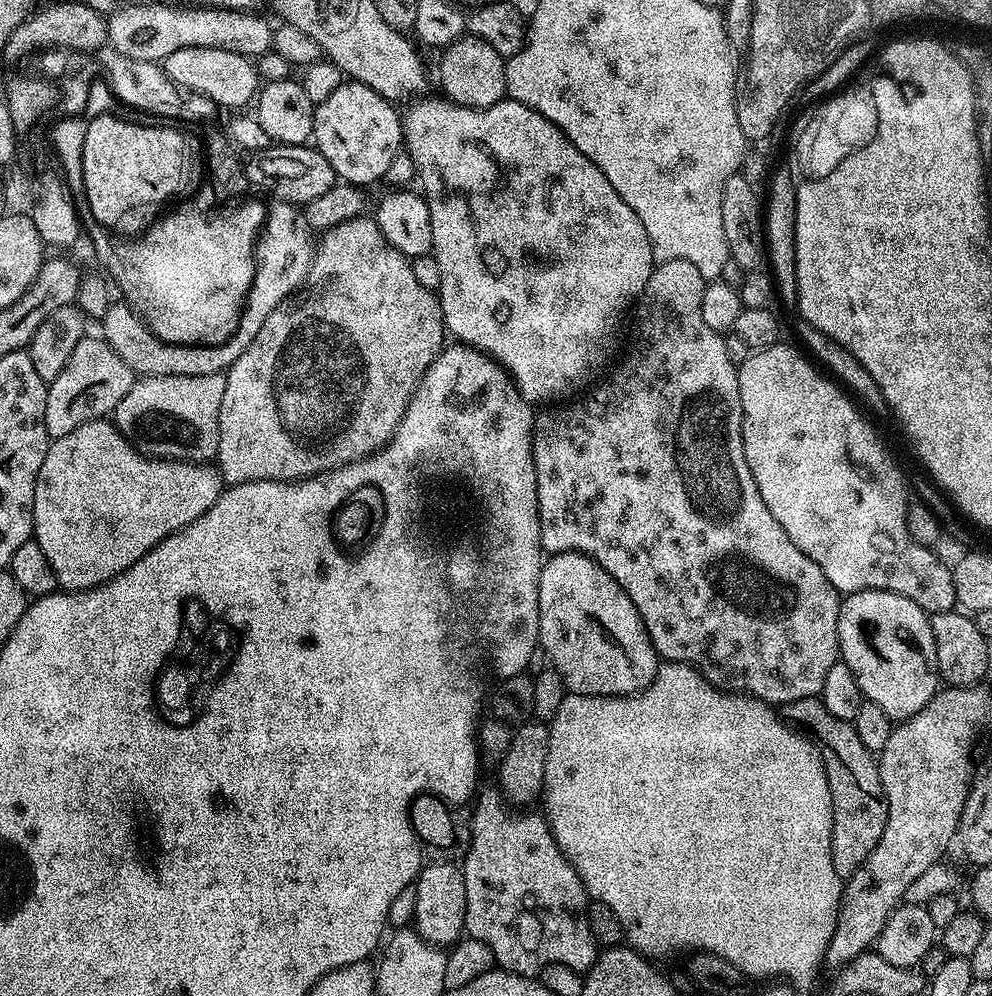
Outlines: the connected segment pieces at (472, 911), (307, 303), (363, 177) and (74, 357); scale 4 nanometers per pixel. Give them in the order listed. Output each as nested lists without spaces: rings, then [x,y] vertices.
[[[482,792],[475,797],[472,837],[462,863],[466,882],[465,933],[473,940],[486,942],[496,964],[505,972],[535,977],[548,964],[562,962],[562,966],[587,973],[596,963],[598,947],[596,936],[584,917],[584,907],[590,904],[590,897],[576,873],[576,865],[565,855],[551,823],[544,816],[536,812],[511,812],[498,793]]]
[[[363,214],[334,225],[319,237],[318,247],[311,261],[312,268],[307,279],[312,282],[312,289],[309,290],[308,297],[289,312],[278,310],[270,314],[270,318],[266,318],[266,326],[258,330],[254,342],[250,342],[244,353],[228,367],[226,394],[222,394],[222,410],[218,410],[218,450],[215,459],[225,485],[245,484],[255,480],[306,480],[322,475],[329,468],[341,468],[354,460],[364,460],[368,455],[379,452],[395,435],[400,419],[406,414],[406,406],[416,393],[426,370],[446,347],[444,311],[439,295],[418,283],[418,278],[414,278],[411,259],[390,246],[390,242],[386,242],[375,219]]]
[[[357,80],[340,84],[326,102],[315,105],[312,140],[315,148],[345,184],[369,186],[375,180],[383,181],[390,170],[390,162],[401,152],[404,126],[397,105],[382,98],[370,86]]]
[[[85,338],[74,346],[66,370],[48,384],[46,430],[49,437],[65,436],[78,426],[115,413],[118,402],[126,398],[134,383],[134,373],[103,338]]]

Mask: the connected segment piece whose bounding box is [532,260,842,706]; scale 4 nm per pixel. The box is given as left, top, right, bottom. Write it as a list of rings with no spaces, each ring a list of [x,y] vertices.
[[[666,260],[657,263],[634,308],[636,341],[632,344],[632,353],[613,374],[612,381],[609,384],[601,383],[601,388],[593,396],[585,395],[561,403],[553,407],[556,408],[553,412],[544,412],[541,416],[539,413],[535,417],[532,425],[532,458],[536,471],[540,546],[548,554],[582,552],[598,561],[606,574],[610,574],[614,582],[618,582],[618,586],[630,594],[630,602],[634,602],[656,647],[657,656],[673,664],[689,664],[722,692],[749,692],[758,700],[779,706],[798,698],[819,697],[830,666],[840,660],[838,614],[842,596],[828,581],[826,574],[822,574],[818,565],[806,558],[806,554],[802,554],[794,542],[790,542],[790,534],[778,526],[774,514],[766,510],[762,494],[758,494],[754,474],[750,474],[750,466],[746,466],[742,438],[744,411],[742,394],[738,390],[738,368],[728,353],[727,339],[721,333],[710,330],[710,325],[702,319],[705,283],[702,274],[698,274],[698,269],[690,262]]]

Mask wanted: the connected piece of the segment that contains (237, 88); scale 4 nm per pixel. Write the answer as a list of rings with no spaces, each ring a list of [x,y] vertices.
[[[186,46],[182,50],[174,50],[174,54],[170,54],[162,61],[164,73],[170,80],[176,83],[185,93],[194,96],[205,96],[210,98],[213,105],[224,108],[236,108],[232,110],[244,110],[244,108],[255,101],[261,87],[262,79],[260,73],[257,72],[257,65],[253,63],[247,56],[240,53],[231,52],[226,49],[203,48],[202,46]]]

